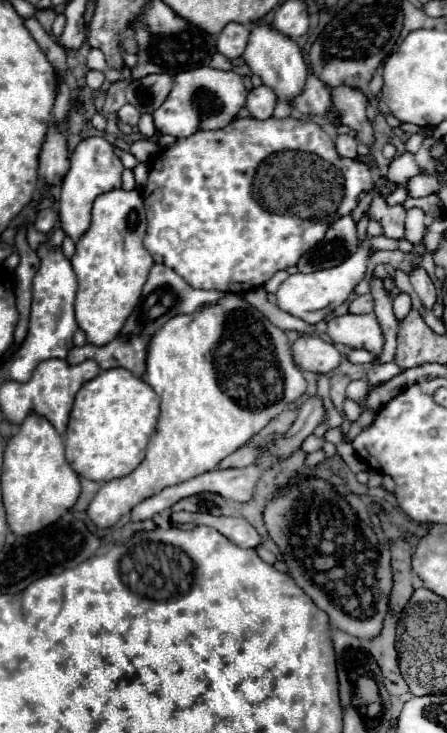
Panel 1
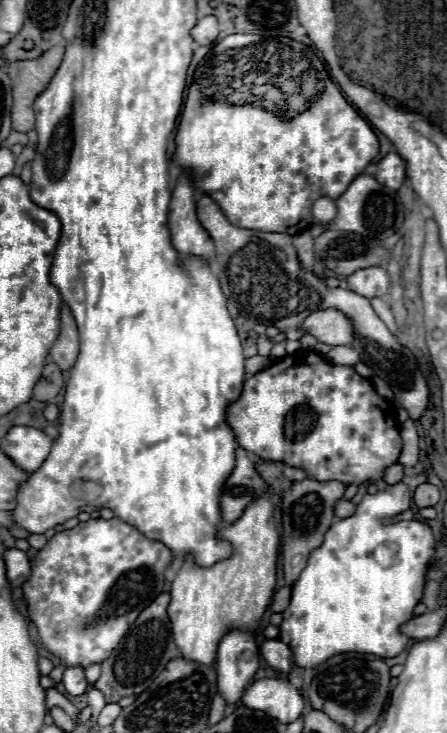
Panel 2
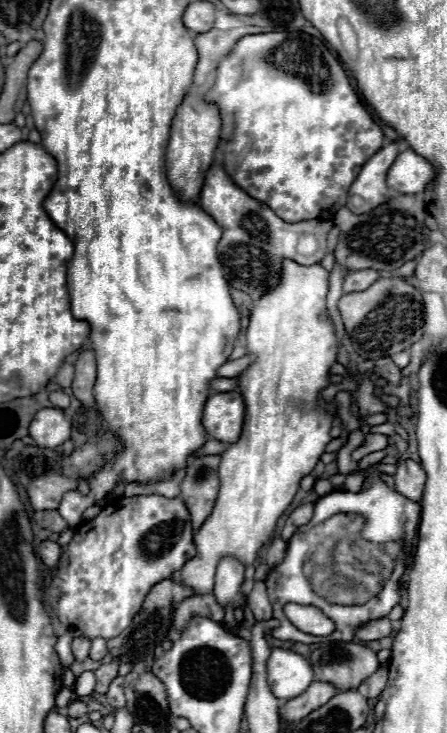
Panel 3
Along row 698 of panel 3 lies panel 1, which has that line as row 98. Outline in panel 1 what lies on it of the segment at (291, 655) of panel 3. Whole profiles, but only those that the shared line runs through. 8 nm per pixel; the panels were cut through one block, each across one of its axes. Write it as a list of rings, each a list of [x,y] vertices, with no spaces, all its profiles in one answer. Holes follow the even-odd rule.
[[[254,24],[250,30],[250,38],[248,38],[248,46],[244,50],[244,60],[250,66],[250,70],[254,74],[258,74],[262,78],[262,82],[266,86],[270,86],[278,98],[284,100],[292,100],[294,96],[298,96],[304,88],[306,82],[306,74],[308,74],[308,66],[302,58],[302,50],[298,48],[296,40],[280,34],[274,26],[270,24]]]

